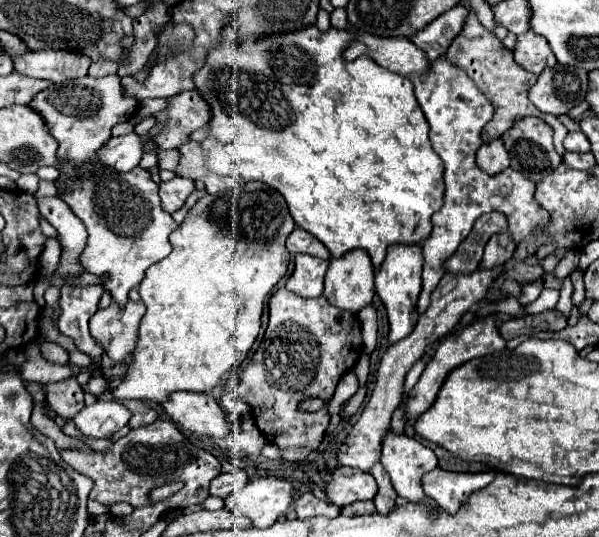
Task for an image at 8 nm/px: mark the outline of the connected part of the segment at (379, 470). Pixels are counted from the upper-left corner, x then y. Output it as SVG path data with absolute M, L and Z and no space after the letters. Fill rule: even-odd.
M376 463L370 471L372 471L372 477L374 477L376 483L378 483L378 493L376 493L376 497L374 497L376 511L384 515L384 513L388 513L388 509L394 507L396 491L394 491L394 487L392 487L392 483L390 483L388 473L384 473L384 467L382 467L380 463Z

